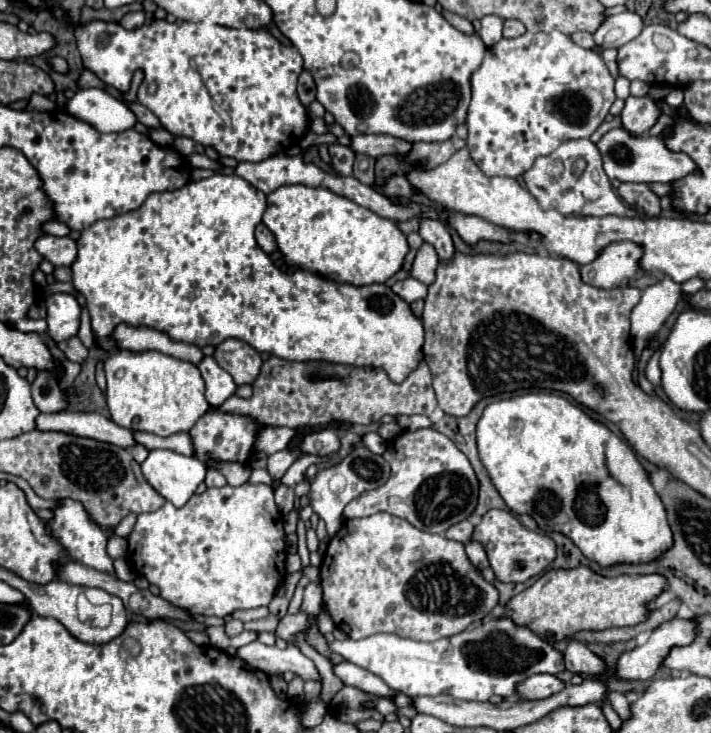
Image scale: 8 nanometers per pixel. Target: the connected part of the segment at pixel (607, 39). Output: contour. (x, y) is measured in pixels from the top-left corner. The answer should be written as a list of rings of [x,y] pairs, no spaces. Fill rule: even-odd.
[[[622,12],[616,16],[608,16],[600,28],[594,32],[594,42],[598,48],[620,48],[632,38],[636,38],[642,30],[642,18],[634,12]]]

